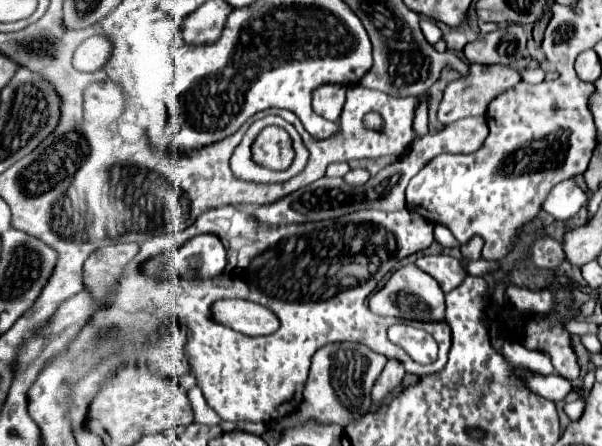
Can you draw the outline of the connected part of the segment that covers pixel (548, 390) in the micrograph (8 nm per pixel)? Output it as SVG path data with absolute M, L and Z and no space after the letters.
M517 370L517 374L521 378L525 378L527 386L541 394L543 398L549 398L553 402L561 402L571 390L573 390L573 382L559 376L559 374L551 374L551 376L541 376L541 374L529 374L529 372L523 372L523 370Z

